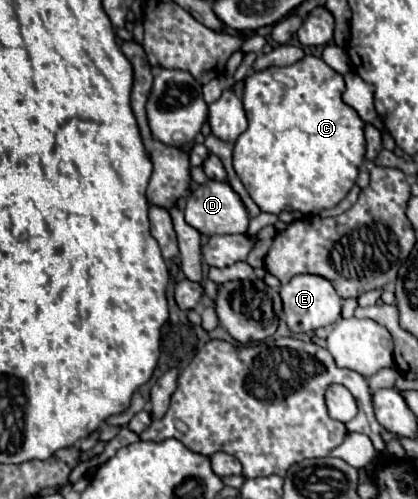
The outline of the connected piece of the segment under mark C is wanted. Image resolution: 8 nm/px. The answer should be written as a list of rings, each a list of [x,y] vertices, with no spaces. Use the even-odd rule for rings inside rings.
[[[306,55],[302,57],[298,63],[290,65],[290,67],[270,67],[268,71],[258,71],[258,73],[252,73],[246,77],[244,81],[244,95],[242,95],[242,103],[244,103],[244,111],[246,111],[246,119],[248,119],[248,129],[236,139],[234,143],[234,169],[240,177],[240,181],[244,183],[246,191],[250,193],[250,197],[256,201],[256,205],[262,209],[262,211],[268,211],[268,213],[274,213],[274,215],[280,215],[282,211],[300,211],[304,215],[318,215],[322,209],[330,209],[334,205],[338,205],[346,195],[348,191],[352,189],[352,185],[356,183],[356,175],[358,175],[358,167],[362,165],[364,161],[364,121],[360,119],[360,115],[356,113],[356,109],[352,109],[350,105],[346,105],[342,101],[342,93],[344,93],[344,79],[340,73],[336,73],[330,65],[326,65],[322,59],[314,57],[314,55]],[[282,71],[288,79],[292,79],[296,85],[286,89],[284,85],[284,79],[282,77]]]

